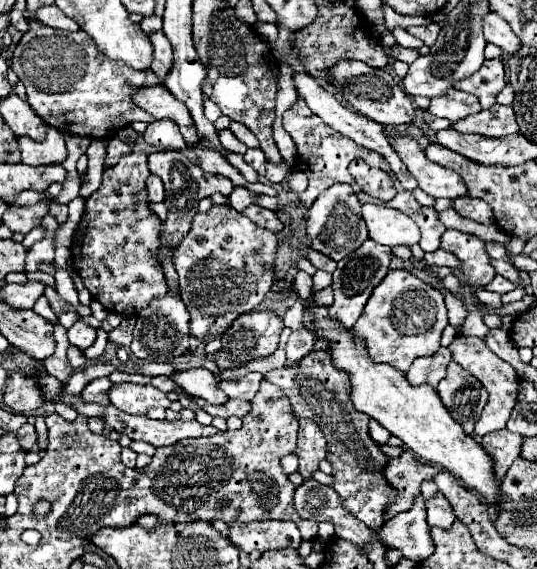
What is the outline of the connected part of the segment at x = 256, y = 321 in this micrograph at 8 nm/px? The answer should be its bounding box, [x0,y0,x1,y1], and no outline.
[217,309,283,369]

